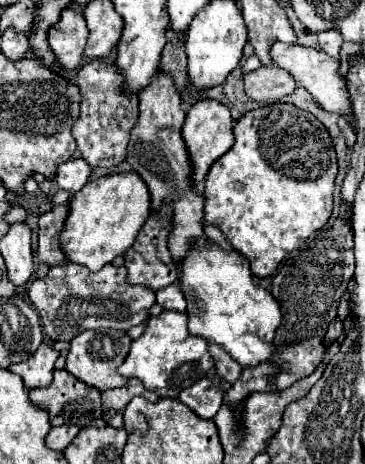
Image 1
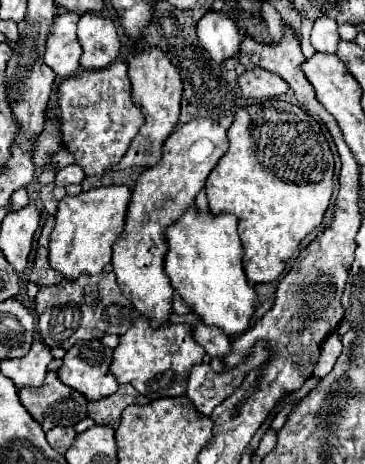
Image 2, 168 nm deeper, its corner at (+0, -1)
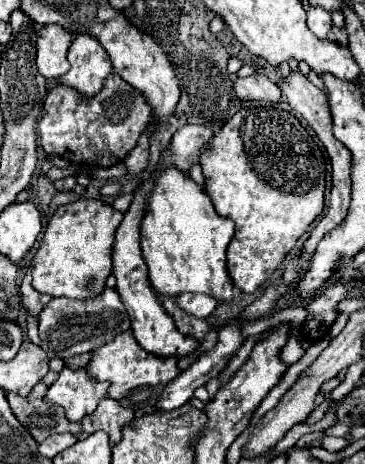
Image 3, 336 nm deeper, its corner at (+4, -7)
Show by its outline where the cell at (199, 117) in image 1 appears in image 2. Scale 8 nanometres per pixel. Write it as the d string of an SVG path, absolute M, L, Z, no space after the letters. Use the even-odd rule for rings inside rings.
M194 118L168 136L162 148L162 160L154 168L144 170L134 186L126 214L126 228L120 242L114 246L112 266L122 294L140 314L152 320L152 326L162 326L168 320L174 294L168 274L164 274L164 254L168 252L166 230L194 204L196 194L204 188L208 174L226 154L228 146L226 128L222 128L218 120Z

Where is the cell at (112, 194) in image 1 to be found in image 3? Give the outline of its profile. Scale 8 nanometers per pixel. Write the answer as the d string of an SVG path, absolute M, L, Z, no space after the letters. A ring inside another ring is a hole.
M78 200L60 206L50 218L32 260L32 286L36 292L74 300L92 300L100 296L106 288L106 278L112 274L112 244L122 218L124 214L100 200Z

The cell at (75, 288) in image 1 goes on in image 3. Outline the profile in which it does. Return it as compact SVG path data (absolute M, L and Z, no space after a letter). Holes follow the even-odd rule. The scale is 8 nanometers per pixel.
M106 288L104 294L96 300L70 300L70 298L52 298L46 308L38 316L38 328L42 338L42 350L50 358L70 358L76 354L86 354L102 344L110 342L116 334L130 328L130 318L126 312L118 310L116 304L120 302L120 296L116 290Z

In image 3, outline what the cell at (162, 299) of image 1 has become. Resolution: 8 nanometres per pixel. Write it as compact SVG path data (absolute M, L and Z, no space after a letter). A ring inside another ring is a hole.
M184 294L184 296L178 296L176 302L186 314L192 314L196 318L208 318L218 306L216 298L204 296L204 294Z

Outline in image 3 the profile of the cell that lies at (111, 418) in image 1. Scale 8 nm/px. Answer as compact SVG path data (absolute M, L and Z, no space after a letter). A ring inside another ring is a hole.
M104 398L100 400L98 408L82 420L84 432L92 434L98 430L104 430L110 436L110 444L118 444L122 436L122 428L130 424L134 418L134 412L128 408L122 408L116 400Z

